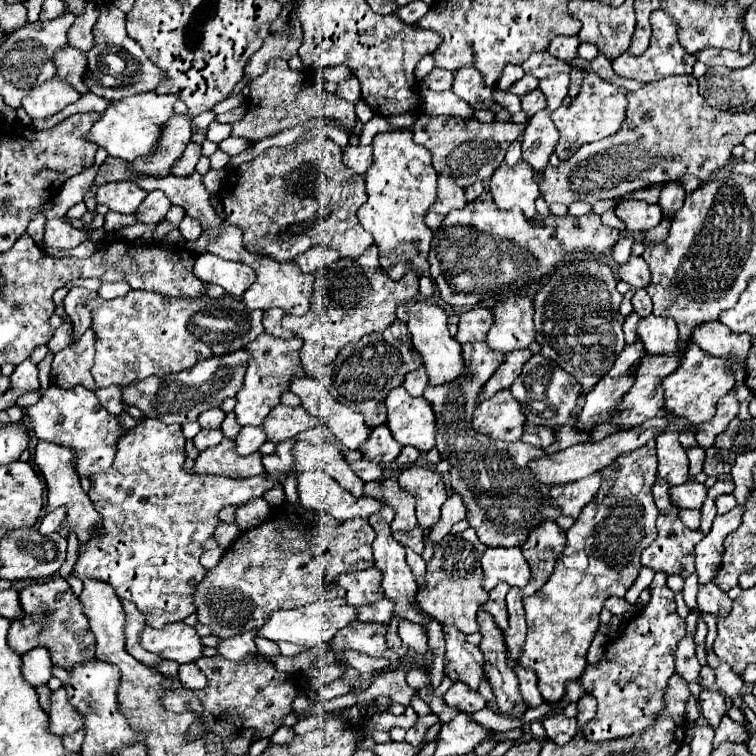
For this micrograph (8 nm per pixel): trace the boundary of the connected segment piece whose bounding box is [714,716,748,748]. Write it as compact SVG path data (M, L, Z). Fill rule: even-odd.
M724 716L720 726L714 732L716 732L714 748L718 748L718 744L724 744L724 742L744 742L748 738L748 732L740 724L736 724L730 716Z

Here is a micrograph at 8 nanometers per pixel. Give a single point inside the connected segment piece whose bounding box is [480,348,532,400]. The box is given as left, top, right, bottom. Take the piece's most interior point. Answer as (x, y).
(512, 366)

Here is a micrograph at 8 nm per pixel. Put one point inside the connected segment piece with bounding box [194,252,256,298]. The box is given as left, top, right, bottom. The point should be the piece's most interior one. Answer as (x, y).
(235, 277)

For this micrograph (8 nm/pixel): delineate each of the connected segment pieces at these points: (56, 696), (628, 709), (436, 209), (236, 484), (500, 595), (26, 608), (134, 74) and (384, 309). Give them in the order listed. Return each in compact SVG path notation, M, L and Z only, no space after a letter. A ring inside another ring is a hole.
M66 688L52 692L52 704L48 716L50 716L50 732L58 736L72 734L84 726L84 716L78 710L74 710L74 706L70 706Z
M656 572L652 584L652 594L654 598L650 600L650 604L642 610L638 610L620 630L620 636L610 642L602 654L602 658L596 664L588 664L584 674L580 676L580 684L582 688L592 694L598 702L598 710L596 716L586 724L586 738L594 740L594 742L602 742L602 740L614 740L614 738L624 738L624 736L634 736L640 734L644 730L648 730L650 726L656 724L660 712L664 710L666 702L666 686L670 676L676 672L674 670L674 654L676 654L676 646L682 640L682 636L686 634L686 622L684 618L678 616L676 612L676 602L674 602L674 592L666 586L666 574L664 572Z
M438 176L438 196L426 214L426 226L430 226L436 232L450 210L464 206L466 206L464 190L458 188L456 182L450 180L448 176Z
M144 418L132 430L128 430L116 446L114 462L108 470L90 476L90 500L102 516L104 536L96 544L96 556L88 558L88 576L110 584L120 600L132 600L138 610L146 616L146 624L152 628L164 628L166 624L180 622L196 612L194 590L204 580L206 568L200 564L204 552L202 544L210 538L218 526L218 512L226 506L240 506L248 500L262 496L266 490L282 484L288 474L296 472L296 462L292 456L294 440L284 440L278 444L274 454L262 457L266 474L252 478L228 478L228 476L202 476L184 468L184 444L186 438L180 426L166 426L158 420Z
M498 584L494 590L490 590L488 602L482 606L482 610L490 612L498 624L498 628L506 630L508 628L508 612L506 612L506 594L510 586L508 584Z
M62 578L36 582L20 590L22 618L12 620L8 630L8 644L14 652L26 654L36 646L50 650L54 666L72 670L94 658L94 636L88 626L88 618L82 614L82 602L72 592L70 584Z
M114 4L102 6L100 18L92 30L94 46L86 52L88 66L84 72L84 84L90 92L108 100L120 100L140 92L150 92L162 80L162 70L150 58L146 58L140 44L130 40L126 34L124 16L126 14L122 14L122 10L118 10Z
M340 258L316 274L312 290L312 308L304 316L286 314L282 326L294 330L304 340L302 366L310 374L330 364L340 348L356 342L370 332L382 332L396 320L396 306L410 302L418 292L418 274L408 272L400 280L392 280L382 268L362 268L356 260Z

